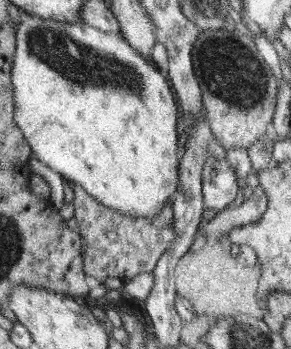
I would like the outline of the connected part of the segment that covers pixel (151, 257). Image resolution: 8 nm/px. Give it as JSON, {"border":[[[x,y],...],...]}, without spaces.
{"border":[[[72,182],[74,198],[74,217],[83,240],[84,272],[96,280],[104,282],[107,278],[129,281],[141,272],[153,273],[159,258],[176,239],[174,229],[174,210],[172,202],[166,202],[159,214],[151,218],[135,218],[121,214],[97,202],[83,187]]]}

